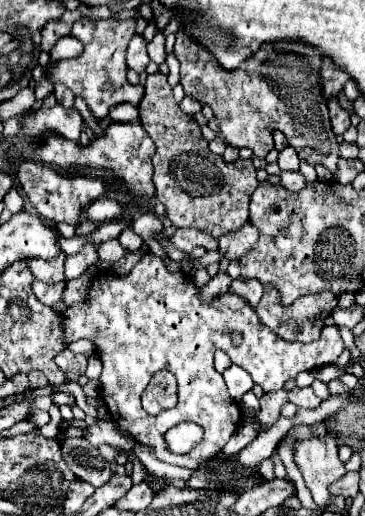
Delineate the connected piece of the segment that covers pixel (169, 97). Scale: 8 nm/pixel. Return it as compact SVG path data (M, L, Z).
M147 76L145 96L139 102L139 122L153 138L157 150L153 162L153 184L157 198L167 206L167 216L177 228L197 228L221 238L227 232L241 228L249 218L249 196L259 186L251 160L227 164L221 156L209 150L199 124L183 114L173 100L173 90L167 76Z

